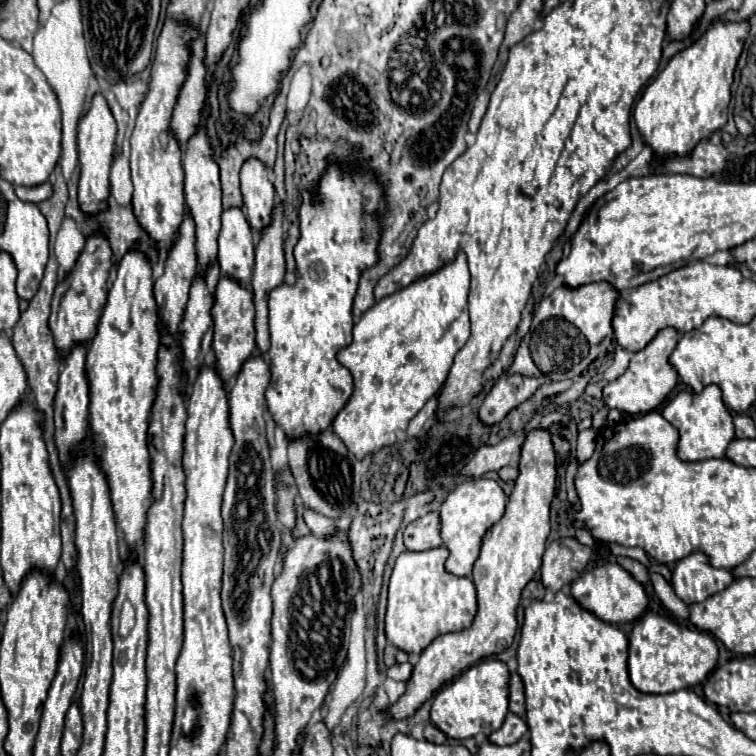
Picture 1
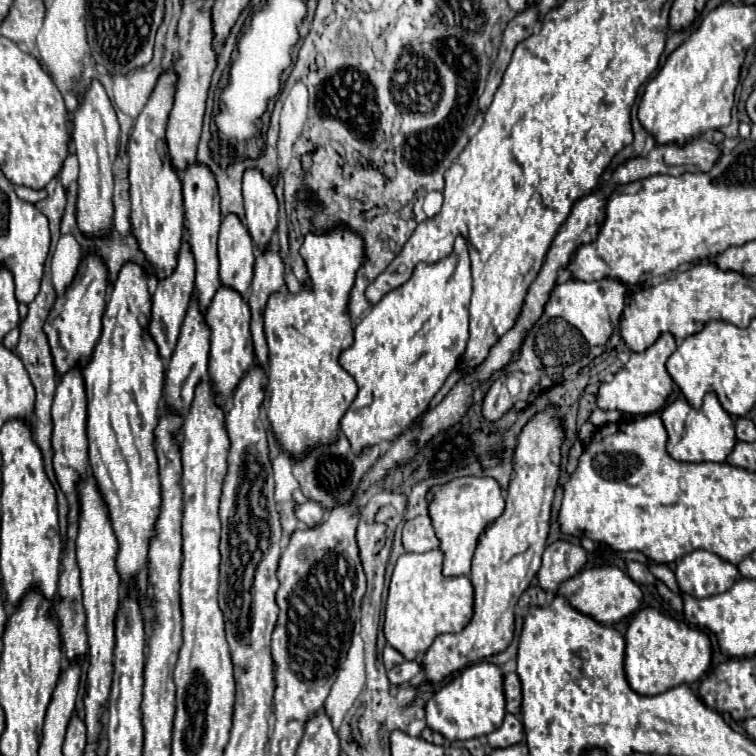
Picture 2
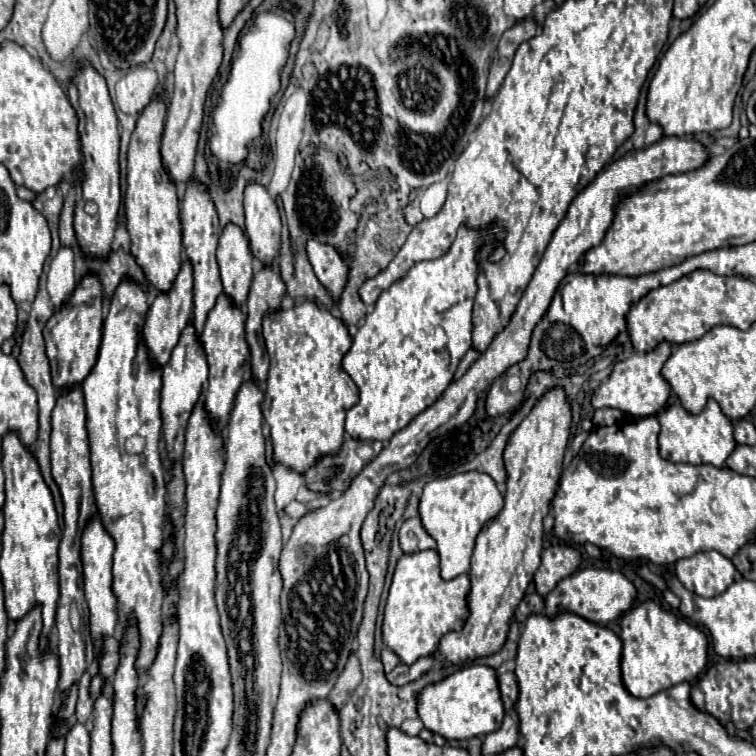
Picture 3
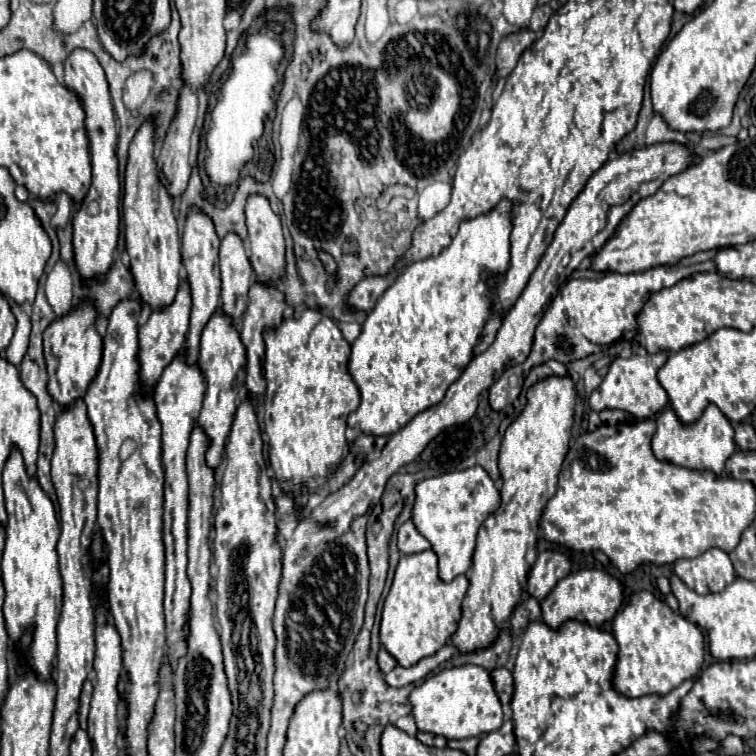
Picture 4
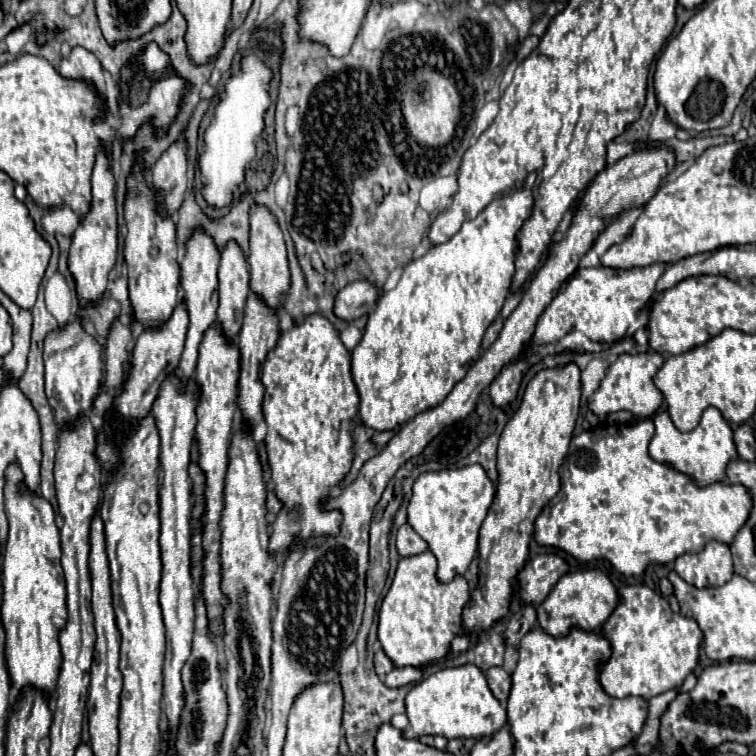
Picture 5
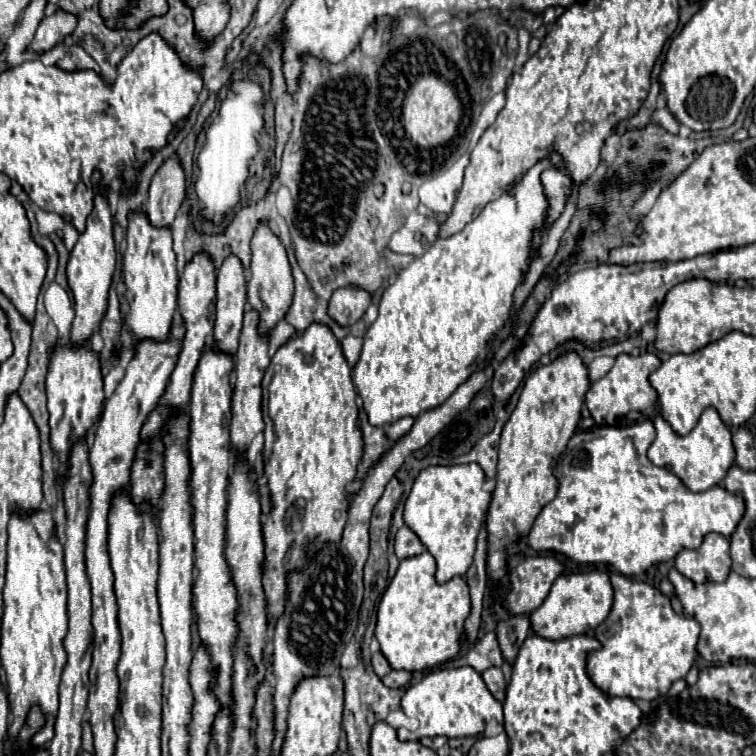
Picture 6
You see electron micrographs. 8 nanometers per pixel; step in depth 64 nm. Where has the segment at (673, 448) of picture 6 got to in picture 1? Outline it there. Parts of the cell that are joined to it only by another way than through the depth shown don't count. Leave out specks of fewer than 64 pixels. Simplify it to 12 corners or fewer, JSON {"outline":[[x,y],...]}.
{"outline":[[718,386],[682,390],[662,416],[678,430],[676,454],[724,458],[732,414]]}

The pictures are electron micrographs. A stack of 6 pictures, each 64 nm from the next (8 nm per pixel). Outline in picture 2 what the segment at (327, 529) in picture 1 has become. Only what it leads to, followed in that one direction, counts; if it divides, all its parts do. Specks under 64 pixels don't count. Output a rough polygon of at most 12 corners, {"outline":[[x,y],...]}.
{"outline":[[304,502],[294,514],[306,526],[316,526],[324,510],[316,502]]}

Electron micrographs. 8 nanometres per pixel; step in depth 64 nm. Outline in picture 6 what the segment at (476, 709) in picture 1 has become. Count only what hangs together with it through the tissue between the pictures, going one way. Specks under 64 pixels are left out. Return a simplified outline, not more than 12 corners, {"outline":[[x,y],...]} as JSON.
{"outline":[[470,668],[426,674],[402,696],[420,728],[398,740],[476,736],[502,704]]}

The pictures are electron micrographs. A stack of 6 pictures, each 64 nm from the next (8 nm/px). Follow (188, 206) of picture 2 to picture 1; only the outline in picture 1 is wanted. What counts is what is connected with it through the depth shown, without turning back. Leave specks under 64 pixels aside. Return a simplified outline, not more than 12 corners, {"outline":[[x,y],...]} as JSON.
{"outline":[[204,122],[182,154],[198,274],[218,256],[220,180]]}

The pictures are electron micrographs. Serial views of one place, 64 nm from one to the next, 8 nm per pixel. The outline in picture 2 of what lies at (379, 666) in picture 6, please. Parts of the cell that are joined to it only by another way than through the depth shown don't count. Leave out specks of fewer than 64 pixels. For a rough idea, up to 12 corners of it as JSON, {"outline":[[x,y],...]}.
{"outline":[[392,646],[384,648],[386,670],[404,662],[404,656]]}

